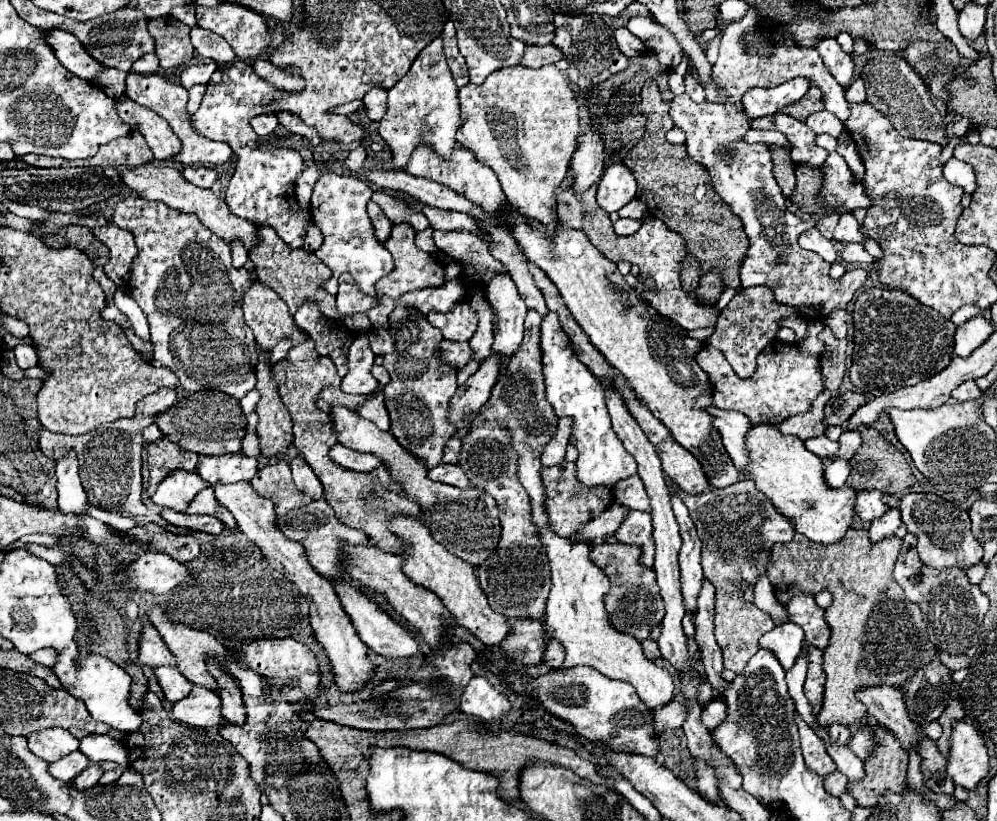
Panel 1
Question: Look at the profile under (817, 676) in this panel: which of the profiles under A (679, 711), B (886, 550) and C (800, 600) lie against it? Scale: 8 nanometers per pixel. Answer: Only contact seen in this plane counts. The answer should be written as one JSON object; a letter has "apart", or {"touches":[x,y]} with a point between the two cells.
{"A":"apart","B":{"touches":[824,683]},"C":{"touches":[817,647]}}

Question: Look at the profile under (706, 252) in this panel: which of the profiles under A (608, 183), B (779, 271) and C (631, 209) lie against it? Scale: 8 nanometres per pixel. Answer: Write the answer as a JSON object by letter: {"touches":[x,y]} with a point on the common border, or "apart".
{"A":{"touches":[634,176]},"B":{"touches":[726,204]},"C":{"touches":[644,204]}}

